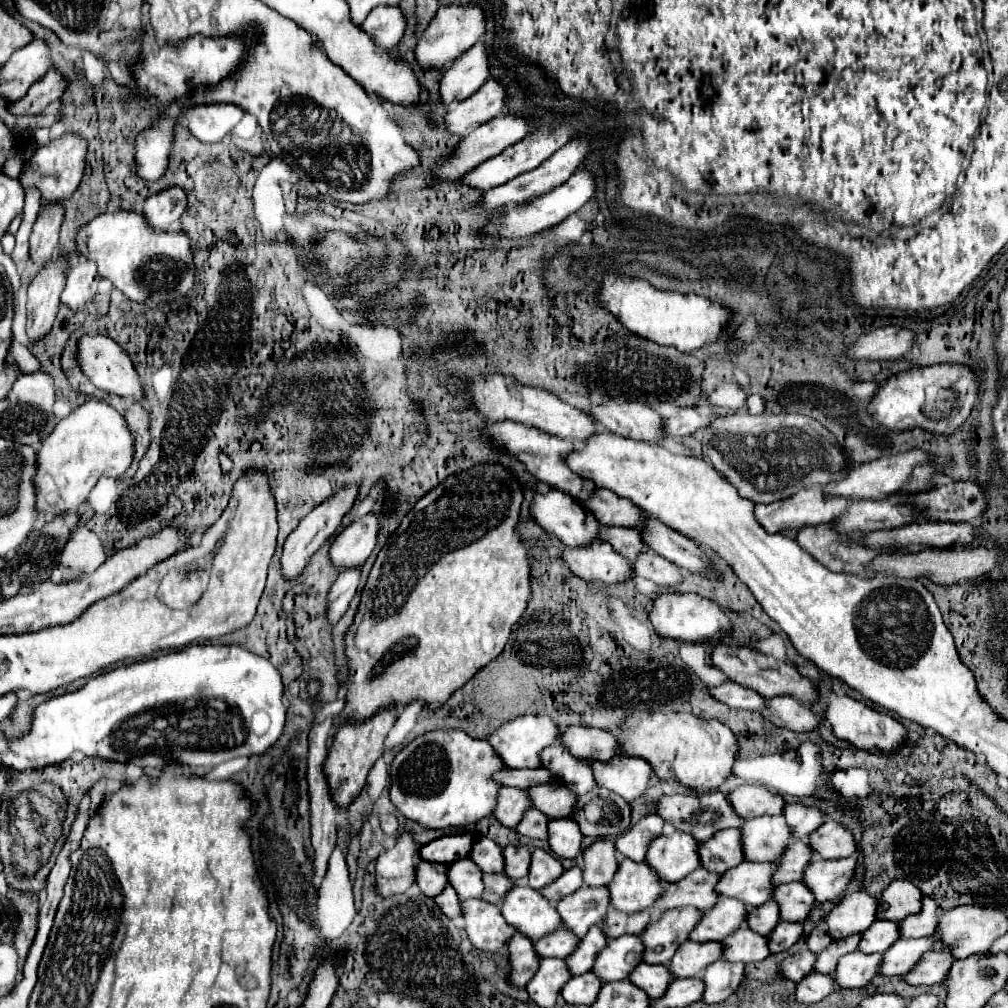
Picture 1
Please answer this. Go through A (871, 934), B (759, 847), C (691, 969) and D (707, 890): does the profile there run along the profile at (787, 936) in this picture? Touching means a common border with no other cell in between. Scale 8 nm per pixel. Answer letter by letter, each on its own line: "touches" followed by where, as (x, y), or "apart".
A: apart
B: apart
C: apart
D: apart

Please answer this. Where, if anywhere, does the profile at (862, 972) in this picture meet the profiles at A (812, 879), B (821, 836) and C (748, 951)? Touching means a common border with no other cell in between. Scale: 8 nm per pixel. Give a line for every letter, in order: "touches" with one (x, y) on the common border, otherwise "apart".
A: apart
B: apart
C: apart

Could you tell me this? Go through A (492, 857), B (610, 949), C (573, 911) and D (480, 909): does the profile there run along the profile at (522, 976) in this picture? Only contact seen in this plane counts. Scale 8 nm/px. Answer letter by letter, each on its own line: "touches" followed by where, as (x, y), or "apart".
A: apart
B: apart
C: apart
D: touches (508, 939)

